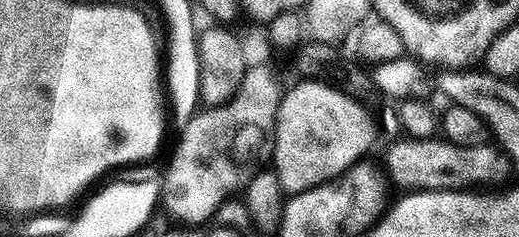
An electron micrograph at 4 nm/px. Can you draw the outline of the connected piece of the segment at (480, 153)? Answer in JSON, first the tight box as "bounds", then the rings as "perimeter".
{"bounds":[385,137,500,192],"perimeter":[[[399,137],[386,150],[385,177],[395,182],[402,192],[419,190],[464,190],[480,188],[484,182],[494,182],[498,178],[498,158],[500,154],[493,145],[457,146],[443,140],[433,138]]]}

